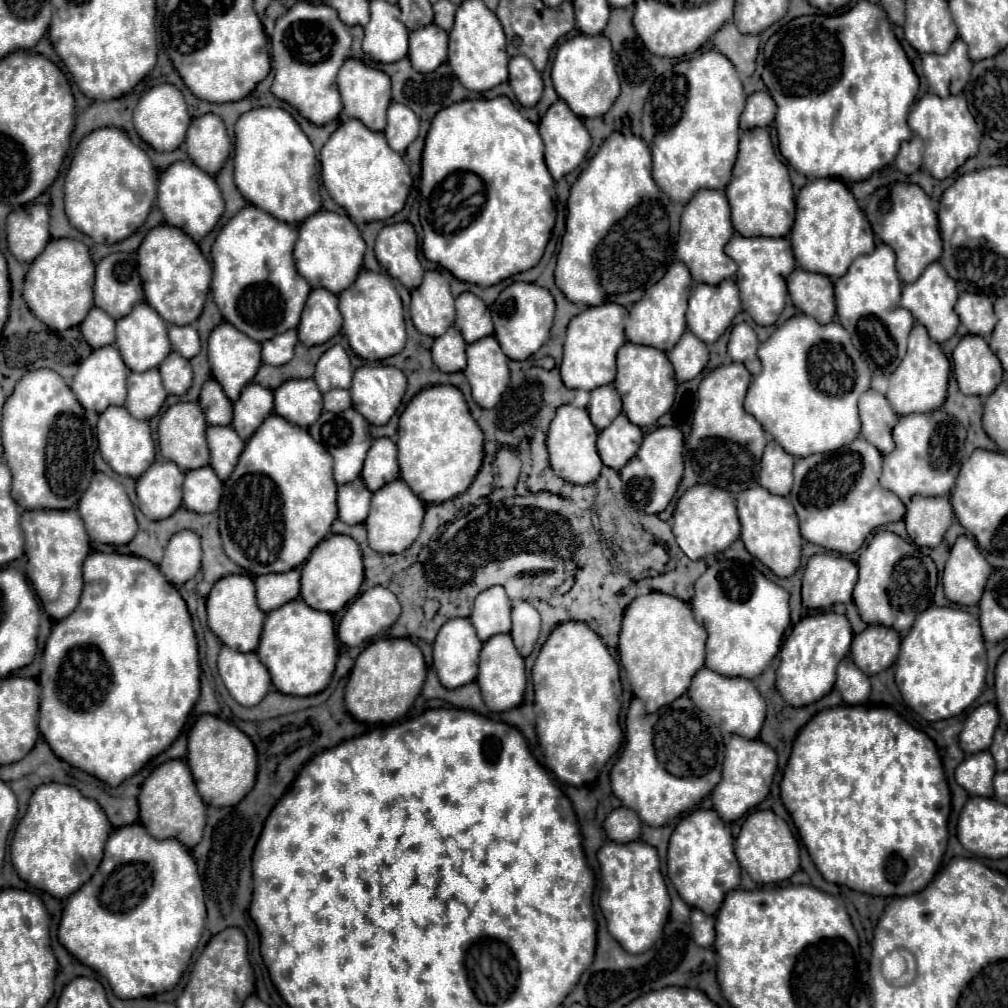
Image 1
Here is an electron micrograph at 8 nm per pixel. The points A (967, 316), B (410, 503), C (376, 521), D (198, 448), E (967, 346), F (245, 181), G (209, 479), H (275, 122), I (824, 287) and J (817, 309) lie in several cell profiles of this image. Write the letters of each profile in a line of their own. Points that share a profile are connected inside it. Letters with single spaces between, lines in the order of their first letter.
A
B C
D
E
F H
G
I J

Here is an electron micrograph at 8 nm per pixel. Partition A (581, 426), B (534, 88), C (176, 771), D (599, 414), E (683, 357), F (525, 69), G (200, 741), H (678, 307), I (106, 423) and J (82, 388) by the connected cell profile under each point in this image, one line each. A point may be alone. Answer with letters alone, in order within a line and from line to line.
A
B F
C
D
E
G
H
I
J

